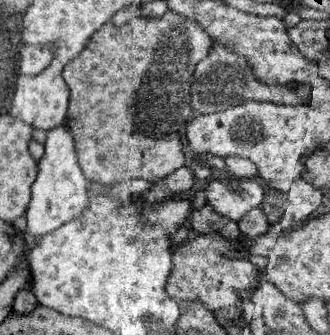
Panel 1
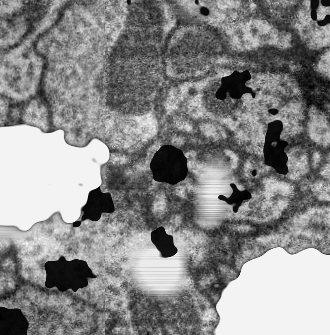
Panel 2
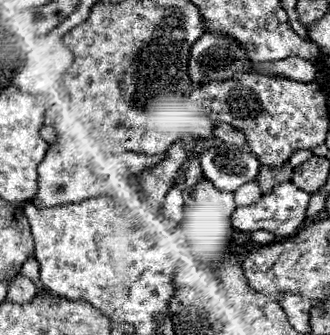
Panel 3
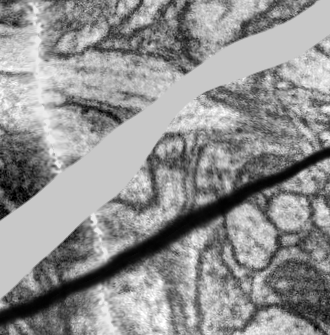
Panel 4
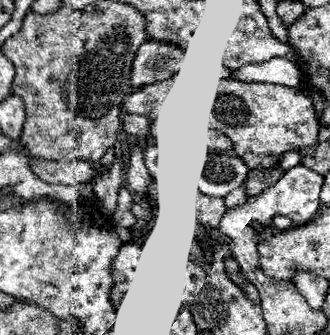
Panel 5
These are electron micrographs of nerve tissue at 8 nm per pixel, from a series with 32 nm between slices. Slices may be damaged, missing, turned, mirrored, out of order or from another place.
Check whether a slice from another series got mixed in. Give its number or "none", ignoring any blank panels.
4

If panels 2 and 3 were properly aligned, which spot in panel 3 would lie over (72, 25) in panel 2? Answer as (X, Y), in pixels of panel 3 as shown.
(101, 21)

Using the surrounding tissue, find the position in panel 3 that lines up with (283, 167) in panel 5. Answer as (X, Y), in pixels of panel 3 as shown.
(290, 163)

